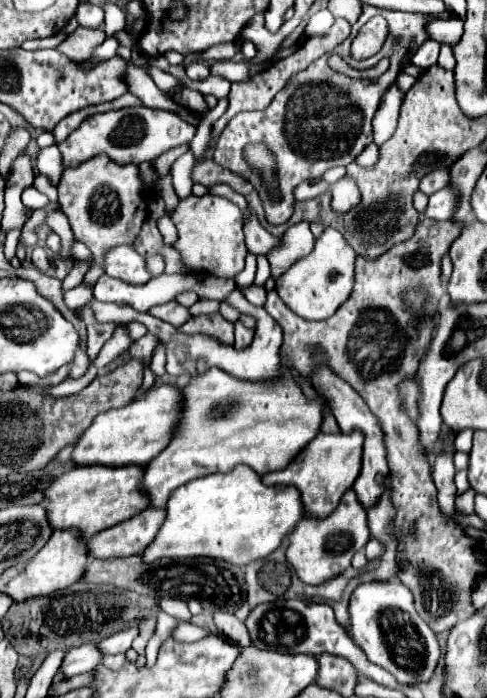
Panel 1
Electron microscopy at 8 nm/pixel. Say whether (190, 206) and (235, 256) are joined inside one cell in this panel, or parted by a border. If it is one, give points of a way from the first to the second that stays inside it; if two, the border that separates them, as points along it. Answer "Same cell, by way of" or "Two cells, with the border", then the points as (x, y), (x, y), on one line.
Same cell, by way of (209, 230)

